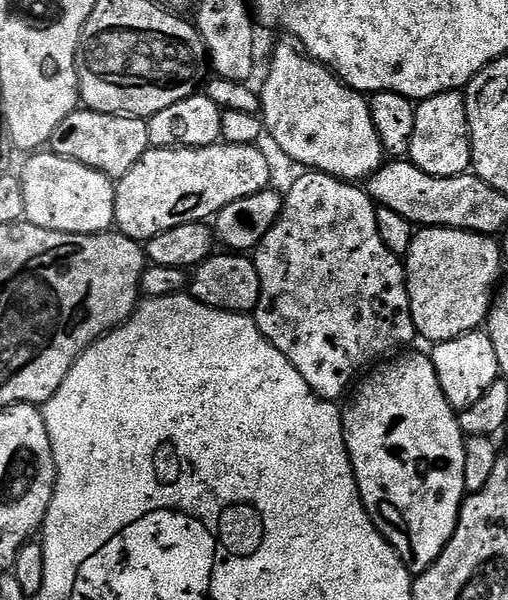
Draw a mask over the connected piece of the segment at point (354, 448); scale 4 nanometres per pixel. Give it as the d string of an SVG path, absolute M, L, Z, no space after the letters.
M422 353L397 357L393 358L395 361L391 365L375 368L370 371L375 373L367 372L361 378L362 386L360 381L353 390L354 398L352 393L342 409L342 426L344 443L348 447L358 490L368 515L387 543L400 555L406 568L417 575L428 571L428 567L440 559L444 547L448 547L448 539L452 539L458 526L458 512L467 496L464 483L466 437L460 431L458 413L450 406L440 387L433 360Z

